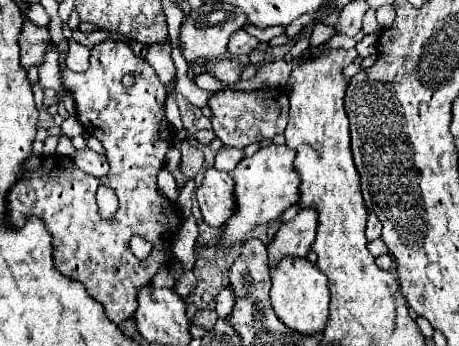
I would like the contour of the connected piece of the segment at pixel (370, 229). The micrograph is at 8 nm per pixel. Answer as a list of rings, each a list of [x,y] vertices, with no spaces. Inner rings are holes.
[[[369,213],[367,215],[367,241],[373,241],[377,237],[381,237],[381,225],[379,225],[377,217],[373,213]]]

